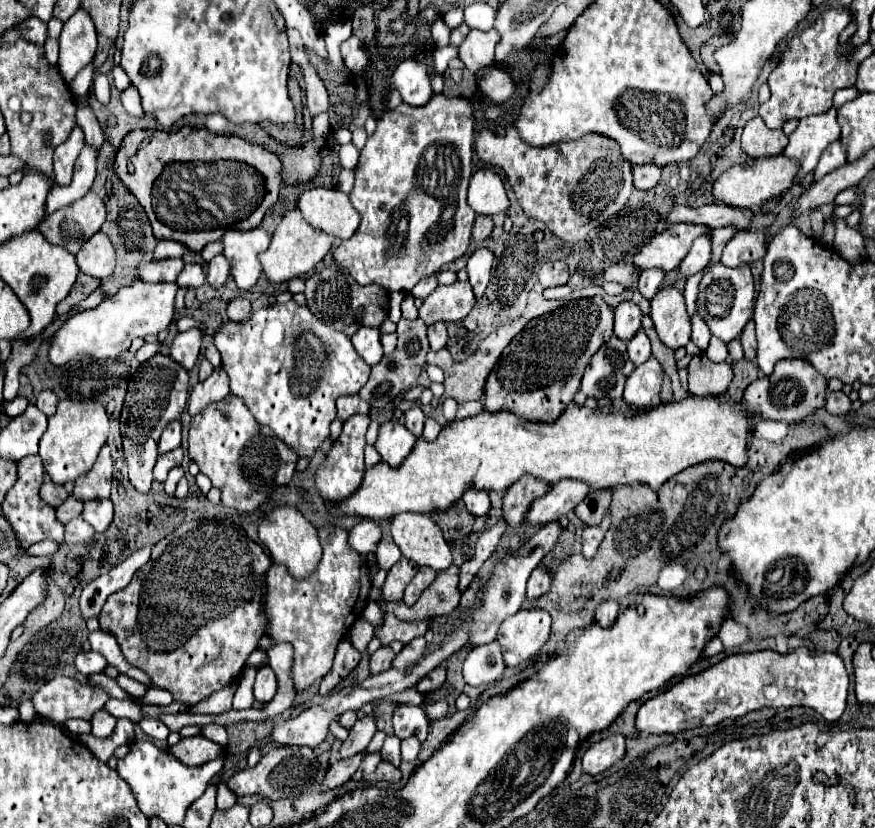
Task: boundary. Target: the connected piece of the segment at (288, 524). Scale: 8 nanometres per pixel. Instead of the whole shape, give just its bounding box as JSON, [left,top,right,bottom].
[259,507,321,579]

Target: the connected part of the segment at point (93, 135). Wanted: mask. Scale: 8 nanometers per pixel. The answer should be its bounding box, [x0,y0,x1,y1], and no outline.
[77,107,105,153]

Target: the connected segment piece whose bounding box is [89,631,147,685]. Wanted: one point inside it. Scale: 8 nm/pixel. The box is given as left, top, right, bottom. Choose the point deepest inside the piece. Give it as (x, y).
(101, 642)

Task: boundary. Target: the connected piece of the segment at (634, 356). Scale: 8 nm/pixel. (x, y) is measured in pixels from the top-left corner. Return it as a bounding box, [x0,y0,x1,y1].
[627,329,651,367]

